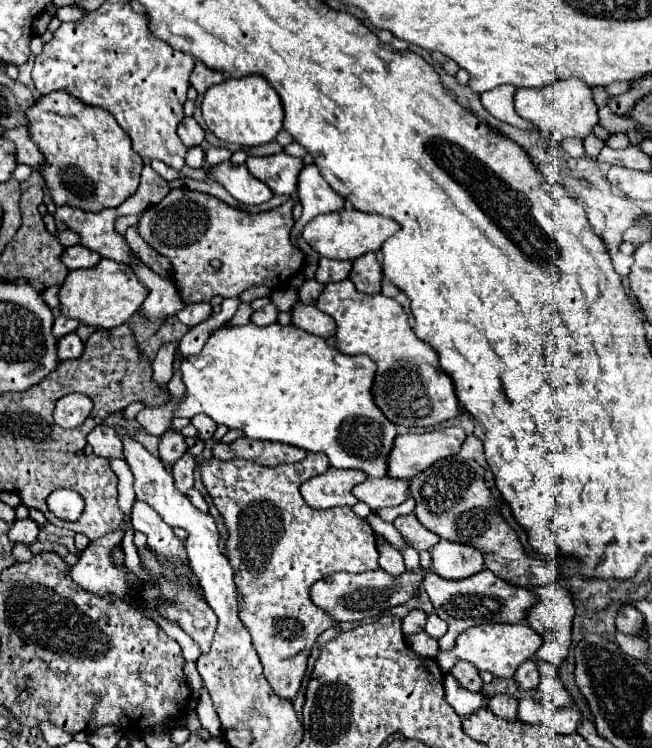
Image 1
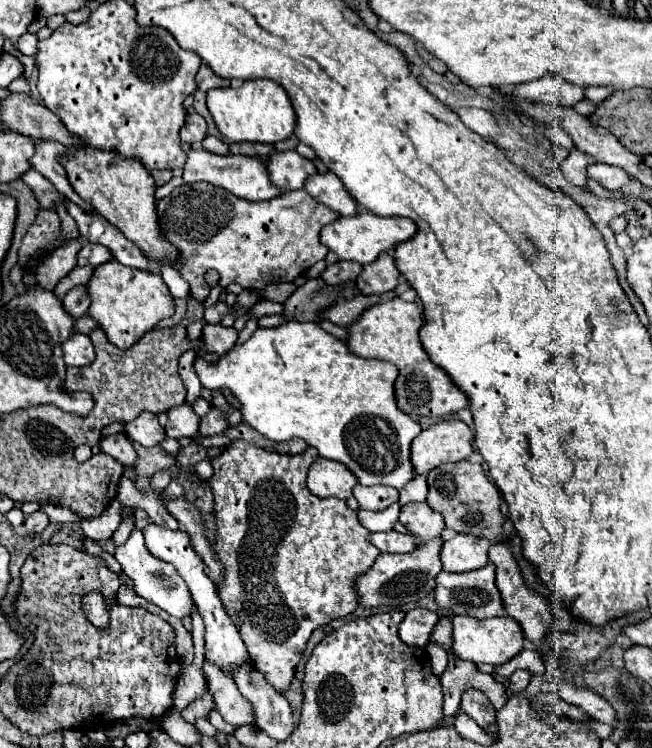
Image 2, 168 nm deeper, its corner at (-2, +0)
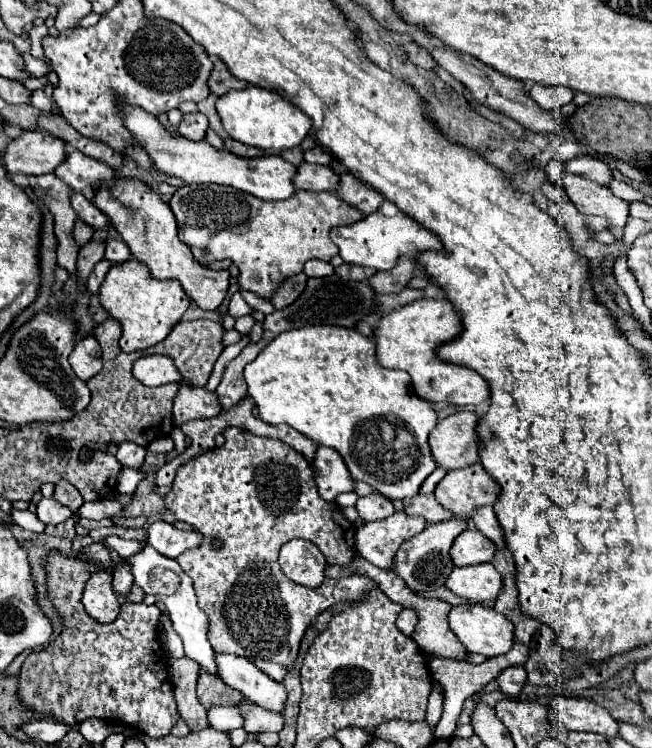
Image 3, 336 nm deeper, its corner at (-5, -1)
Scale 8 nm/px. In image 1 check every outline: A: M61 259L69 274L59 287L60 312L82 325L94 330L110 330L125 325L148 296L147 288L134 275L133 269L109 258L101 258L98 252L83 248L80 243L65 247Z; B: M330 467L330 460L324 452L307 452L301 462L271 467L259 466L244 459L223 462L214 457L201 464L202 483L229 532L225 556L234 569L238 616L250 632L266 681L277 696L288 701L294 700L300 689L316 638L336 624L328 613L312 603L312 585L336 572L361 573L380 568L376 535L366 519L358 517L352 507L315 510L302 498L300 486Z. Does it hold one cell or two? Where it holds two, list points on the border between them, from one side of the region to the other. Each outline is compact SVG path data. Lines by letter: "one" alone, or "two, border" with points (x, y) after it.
A: two, border (101, 258), (89, 267), (71, 269), (69, 271)
B: one

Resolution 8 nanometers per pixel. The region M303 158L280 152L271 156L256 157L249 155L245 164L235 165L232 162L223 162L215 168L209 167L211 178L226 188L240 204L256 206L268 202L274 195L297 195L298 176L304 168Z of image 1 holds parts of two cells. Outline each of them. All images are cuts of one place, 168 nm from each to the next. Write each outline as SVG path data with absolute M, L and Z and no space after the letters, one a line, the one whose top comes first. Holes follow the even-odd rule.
M280 152L271 156L249 155L245 161L248 171L268 185L274 195L297 195L298 176L304 168L303 158Z
M230 161L223 162L215 168L209 167L209 172L211 178L226 188L240 204L256 206L268 202L274 196L270 187L255 178L245 164L234 166Z

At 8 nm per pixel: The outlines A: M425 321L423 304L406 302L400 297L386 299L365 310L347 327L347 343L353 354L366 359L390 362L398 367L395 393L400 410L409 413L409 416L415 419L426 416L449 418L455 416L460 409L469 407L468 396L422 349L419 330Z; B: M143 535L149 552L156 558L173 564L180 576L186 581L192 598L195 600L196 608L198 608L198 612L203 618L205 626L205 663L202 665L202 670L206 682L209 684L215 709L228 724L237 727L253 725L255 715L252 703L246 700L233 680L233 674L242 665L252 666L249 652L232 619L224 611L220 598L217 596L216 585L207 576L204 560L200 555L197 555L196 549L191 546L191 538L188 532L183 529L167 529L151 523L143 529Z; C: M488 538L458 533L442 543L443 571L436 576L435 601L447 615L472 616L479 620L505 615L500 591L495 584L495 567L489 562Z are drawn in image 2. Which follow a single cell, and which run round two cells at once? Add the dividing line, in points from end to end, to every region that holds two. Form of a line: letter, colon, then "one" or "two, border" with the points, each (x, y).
A: one
B: two, border (205, 663), (215, 664), (232, 677)
C: two, border (488, 562), (477, 569), (458, 572), (443, 571)

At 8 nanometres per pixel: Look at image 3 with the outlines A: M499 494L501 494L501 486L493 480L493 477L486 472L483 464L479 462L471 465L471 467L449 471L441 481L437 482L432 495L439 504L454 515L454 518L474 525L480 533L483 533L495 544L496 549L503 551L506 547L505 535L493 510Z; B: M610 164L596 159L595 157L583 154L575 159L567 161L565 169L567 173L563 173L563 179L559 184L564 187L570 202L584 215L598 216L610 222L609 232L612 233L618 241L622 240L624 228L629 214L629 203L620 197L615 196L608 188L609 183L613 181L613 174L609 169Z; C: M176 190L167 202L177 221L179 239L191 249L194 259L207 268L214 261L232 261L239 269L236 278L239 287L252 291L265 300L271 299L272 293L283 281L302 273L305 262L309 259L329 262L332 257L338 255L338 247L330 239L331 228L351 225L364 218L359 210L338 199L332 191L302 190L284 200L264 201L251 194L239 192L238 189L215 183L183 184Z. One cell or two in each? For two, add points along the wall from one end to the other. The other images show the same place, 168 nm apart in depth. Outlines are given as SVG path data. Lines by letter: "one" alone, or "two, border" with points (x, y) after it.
A: two, border (492, 506), (484, 505), (477, 508), (473, 512), (471, 523)
B: two, border (567, 172), (572, 172), (607, 186)
C: one

